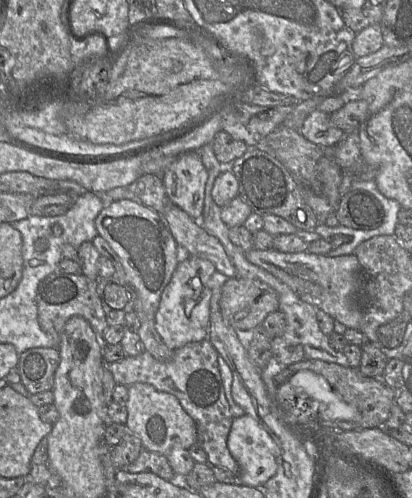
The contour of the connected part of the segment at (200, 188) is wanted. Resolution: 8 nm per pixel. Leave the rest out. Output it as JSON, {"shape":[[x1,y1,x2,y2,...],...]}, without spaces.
{"shape":[[197,151,175,157,162,172,161,178,171,202,194,220,203,213,207,170]]}

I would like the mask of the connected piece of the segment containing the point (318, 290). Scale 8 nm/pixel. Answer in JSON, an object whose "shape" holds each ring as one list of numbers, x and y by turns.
{"shape":[[251,249,245,251,245,257,286,284,304,302,325,311,347,328,359,329,361,310,353,301,352,295,361,280,361,266,354,254,329,257,308,252,284,253]]}

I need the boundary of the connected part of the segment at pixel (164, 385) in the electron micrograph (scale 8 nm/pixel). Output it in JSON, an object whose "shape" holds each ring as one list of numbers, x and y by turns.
{"shape":[[208,338,172,351,172,357,167,361,157,360,149,352,144,351,140,355,126,356,120,361,108,364,109,369,117,385,146,383,159,391,174,395,196,424,197,443,206,452,208,464,230,471,238,481,239,466,227,447,233,417,218,368,218,352]]}

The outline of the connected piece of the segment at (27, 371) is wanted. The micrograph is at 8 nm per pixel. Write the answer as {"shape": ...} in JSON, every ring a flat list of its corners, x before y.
{"shape":[[31,348,19,357,18,369,21,382,32,394,50,391,60,364,58,348]]}

